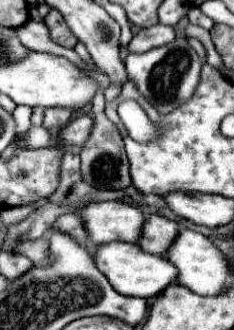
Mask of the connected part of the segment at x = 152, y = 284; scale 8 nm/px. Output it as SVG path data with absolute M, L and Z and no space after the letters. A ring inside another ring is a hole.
M113 241L109 245L101 245L95 257L95 265L109 279L113 289L127 297L157 297L157 293L163 293L171 283L177 281L177 269L173 269L169 259L145 253L139 245L133 243Z

